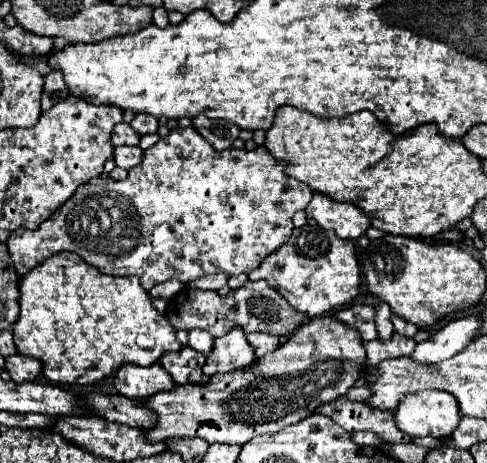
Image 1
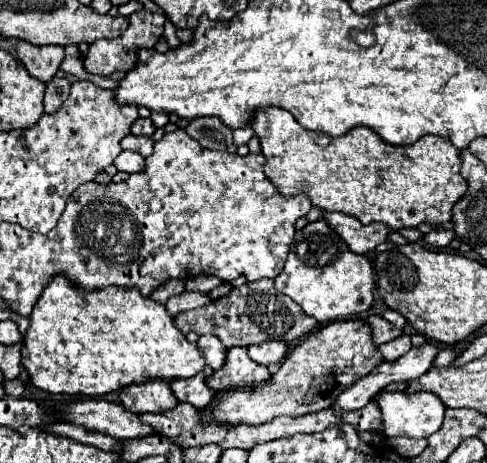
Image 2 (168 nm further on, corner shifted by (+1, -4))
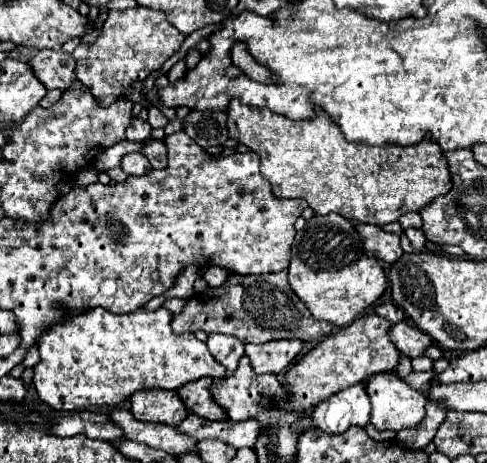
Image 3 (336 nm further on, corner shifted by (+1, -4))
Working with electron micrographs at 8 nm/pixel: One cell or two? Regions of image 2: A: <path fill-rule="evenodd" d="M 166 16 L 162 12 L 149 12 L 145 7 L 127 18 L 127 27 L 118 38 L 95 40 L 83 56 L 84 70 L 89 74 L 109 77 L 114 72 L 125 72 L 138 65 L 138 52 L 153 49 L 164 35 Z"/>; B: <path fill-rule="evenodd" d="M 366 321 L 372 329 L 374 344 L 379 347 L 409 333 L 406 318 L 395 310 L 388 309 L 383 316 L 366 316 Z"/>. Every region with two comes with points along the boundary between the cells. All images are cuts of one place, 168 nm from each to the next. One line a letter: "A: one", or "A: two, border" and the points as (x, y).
A: one
B: two, border (382, 316), (396, 327), (407, 328)

